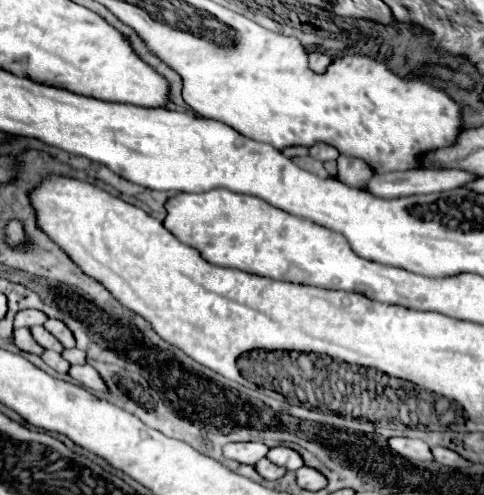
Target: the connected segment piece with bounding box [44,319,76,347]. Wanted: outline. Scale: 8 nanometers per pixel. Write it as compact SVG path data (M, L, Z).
M48 319L48 321L44 323L44 327L46 327L64 347L74 347L74 345L76 345L72 331L70 331L60 319Z

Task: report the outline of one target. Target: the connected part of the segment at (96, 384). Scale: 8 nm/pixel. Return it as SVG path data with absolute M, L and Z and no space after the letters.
M84 363L84 365L72 365L70 371L68 371L68 375L70 375L72 379L76 379L78 383L82 383L84 387L88 387L88 389L104 391L104 381L102 381L100 375L96 373L96 369L90 367L88 363Z

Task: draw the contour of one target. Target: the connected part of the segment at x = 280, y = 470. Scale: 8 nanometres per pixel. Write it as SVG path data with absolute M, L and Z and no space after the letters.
M260 459L260 463L256 465L256 471L258 471L264 479L280 479L280 477L286 473L284 467L272 465L268 459Z

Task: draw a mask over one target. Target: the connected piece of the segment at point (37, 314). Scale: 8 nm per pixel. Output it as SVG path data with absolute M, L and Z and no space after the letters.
M24 309L18 311L14 317L14 327L34 327L34 325L42 325L48 317L42 311L36 309Z

